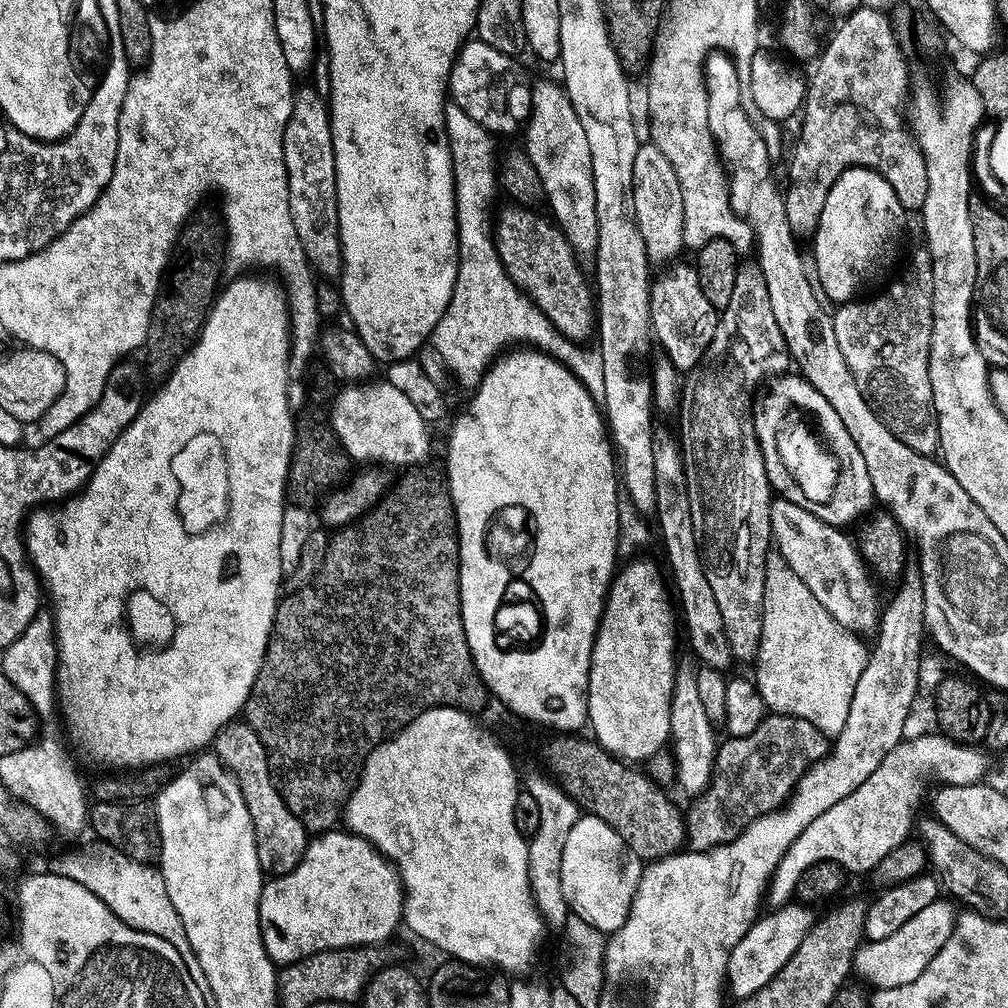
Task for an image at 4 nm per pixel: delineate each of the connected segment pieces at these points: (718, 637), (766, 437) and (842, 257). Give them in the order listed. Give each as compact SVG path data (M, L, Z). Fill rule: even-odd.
M698 550L684 552L684 556L672 556L666 562L666 568L672 571L672 580L676 583L676 592L680 595L679 615L682 618L682 628L688 631L688 644L694 655L700 659L701 665L709 668L727 669L727 664L733 663L730 644L727 642L723 629L722 615L718 612L718 603L714 600L714 593L710 590L709 581L699 561Z
M780 374L767 381L768 393L759 397L752 415L766 478L769 482L789 480L792 488L782 492L783 499L810 510L822 522L847 529L847 524L873 511L870 470L866 470L862 453L854 446L854 438L850 438L834 406L814 390L809 380L799 374L790 375ZM804 420L813 420L817 432Z
M853 167L837 178L826 194L814 233L816 245L812 248L816 259L814 276L825 301L833 300L836 306L851 301L857 295L856 284L878 275L895 258L904 217L906 211L899 204L898 195L874 168Z

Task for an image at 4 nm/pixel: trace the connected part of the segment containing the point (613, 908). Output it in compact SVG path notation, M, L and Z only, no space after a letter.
M587 814L574 822L574 830L566 837L566 846L562 846L562 894L566 894L569 909L590 927L603 934L617 932L630 914L634 894L642 871L642 862L622 842L622 838L606 822Z

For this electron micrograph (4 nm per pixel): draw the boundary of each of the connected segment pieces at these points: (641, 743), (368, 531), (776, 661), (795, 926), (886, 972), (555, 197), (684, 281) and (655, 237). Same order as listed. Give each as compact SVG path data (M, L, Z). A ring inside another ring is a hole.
M637 558L623 565L617 574L613 577L612 585L608 589L608 596L604 604L603 618L596 630L595 644L591 650L591 664L588 671L588 696L587 696L587 723L589 729L592 728L593 737L596 742L606 749L612 756L616 756L621 760L630 764L640 764L642 760L647 761L653 756L661 753L661 748L667 745L671 732L669 730L669 706L672 701L673 682L676 679L676 670L678 661L676 658L676 628L678 632L678 622L675 613L670 610L670 602L666 588L660 578L657 566L645 558Z
M408 470L396 485L389 487L383 497L376 501L359 520L341 527L331 533L328 549L319 570L288 596L276 605L272 633L268 639L264 661L254 678L254 686L248 695L248 701L242 709L243 719L255 730L268 756L268 765L272 771L272 779L276 782L278 794L286 802L288 809L302 822L305 829L319 834L337 827L349 797L352 785L352 772L356 764L365 754L370 754L385 740L402 730L405 720L415 716L416 712L447 706L460 708L464 712L480 714L484 708L486 689L480 679L478 670L472 664L470 646L466 642L466 630L462 622L462 602L460 601L460 536L456 533L456 511L447 487L440 484L432 476L420 472L424 470Z
M786 566L771 569L767 577L768 594L764 599L764 617L760 648L754 661L756 668L755 686L763 695L765 709L782 715L794 715L812 722L818 730L829 738L835 738L842 726L846 726L846 714L850 710L850 702L854 698L854 686L858 686L858 678L862 678L862 670L866 666L870 652L859 641L855 633L847 632L810 594L810 586L794 574ZM779 588L788 588L781 594L780 600L774 596Z
M789 902L768 912L766 916L761 915L756 919L750 930L746 930L742 942L738 942L728 959L726 988L736 998L753 996L762 990L762 986L766 986L766 982L770 982L770 978L774 978L774 974L778 974L778 970L790 962L798 946L802 946L802 938L806 938L818 919L817 913L812 913L815 911L809 905L799 902Z
M937 898L934 902L930 902L930 906L918 910L918 914L910 918L910 922L898 926L894 934L881 940L868 940L861 943L854 961L855 975L857 977L860 975L861 981L869 980L873 984L871 987L876 990L897 988L914 982L914 978L918 978L918 974L922 974L922 970L930 966L931 959L942 950L942 946L950 938L952 931L955 930L957 915L957 909L952 909L944 898Z
M544 80L533 86L532 113L529 114L528 125L524 128L522 151L530 158L534 170L538 170L551 219L560 225L560 229L581 257L591 257L598 246L599 230L590 147L570 98L565 89L559 83L556 84Z
M673 263L661 278L655 277L651 281L650 321L653 335L657 336L665 350L665 357L680 372L689 372L703 363L720 314L702 294L695 267L691 263L680 263Z
M644 142L639 145L634 159L633 190L637 226L650 262L658 265L675 261L684 248L682 190L670 160L656 144Z

